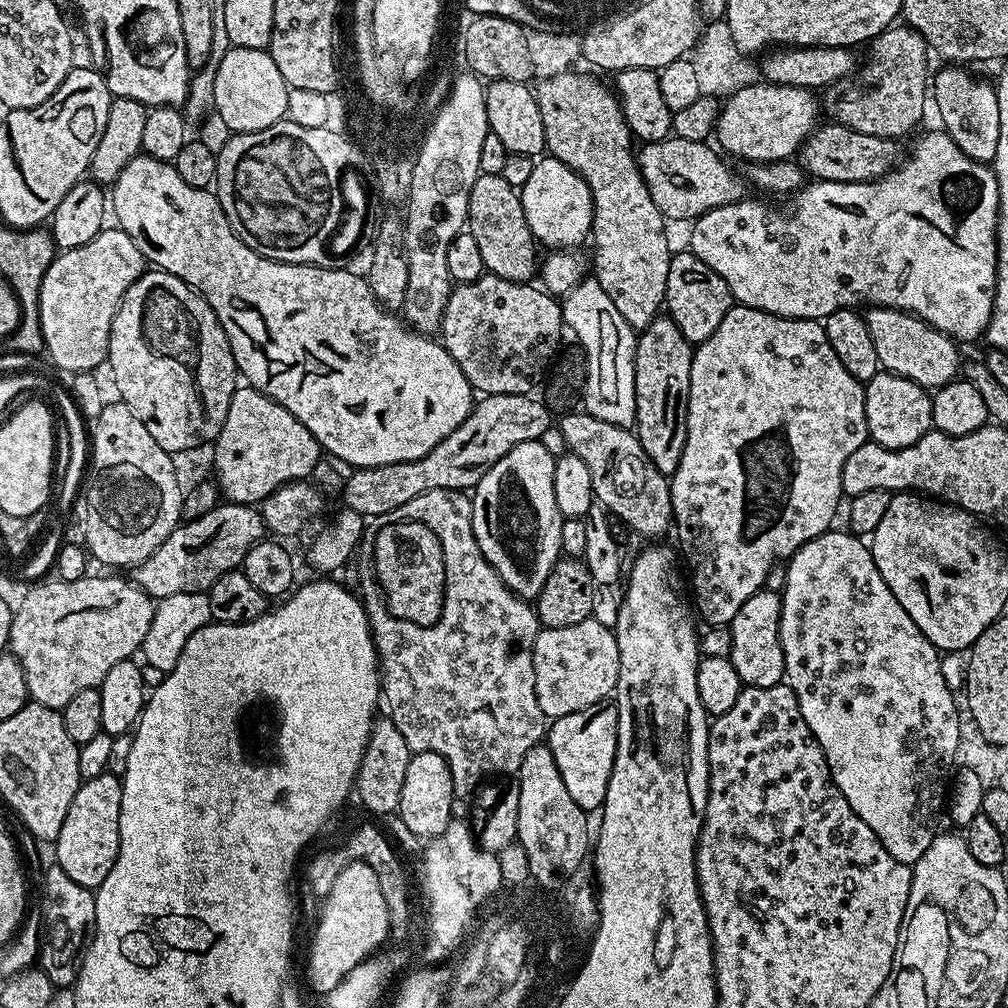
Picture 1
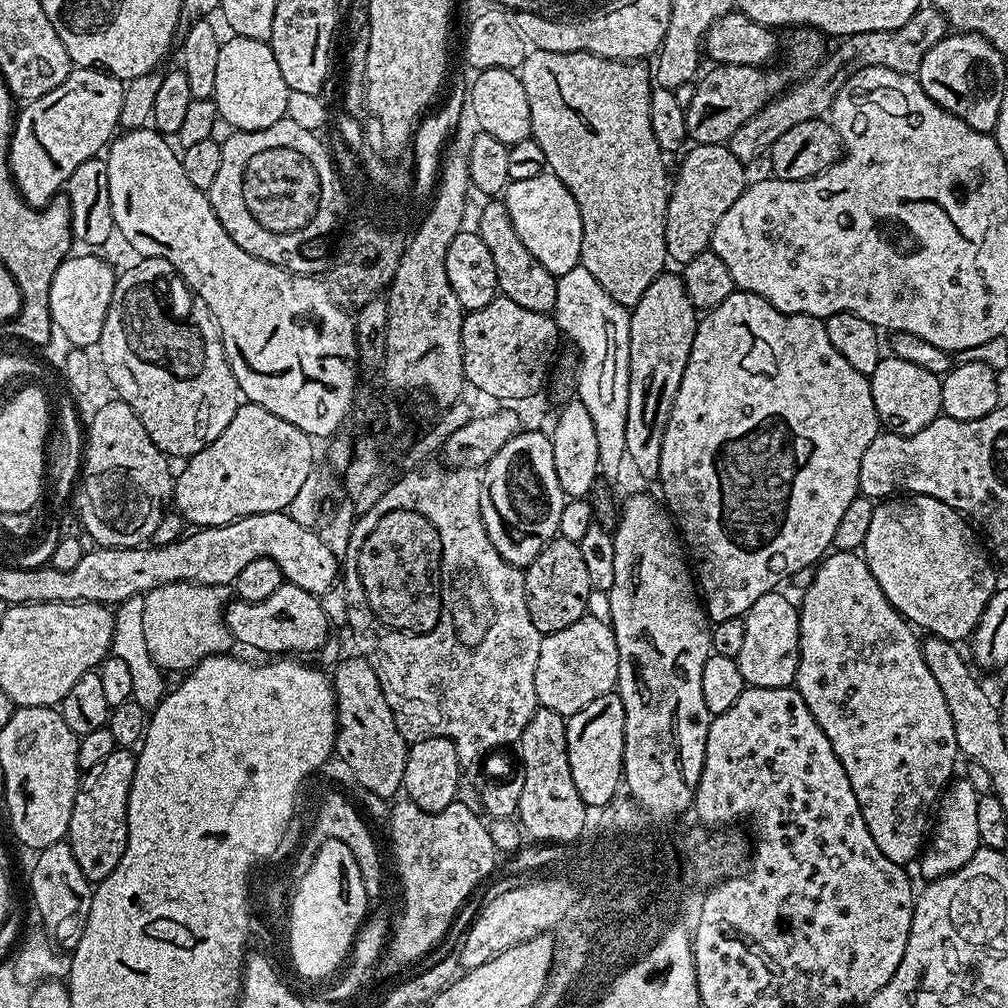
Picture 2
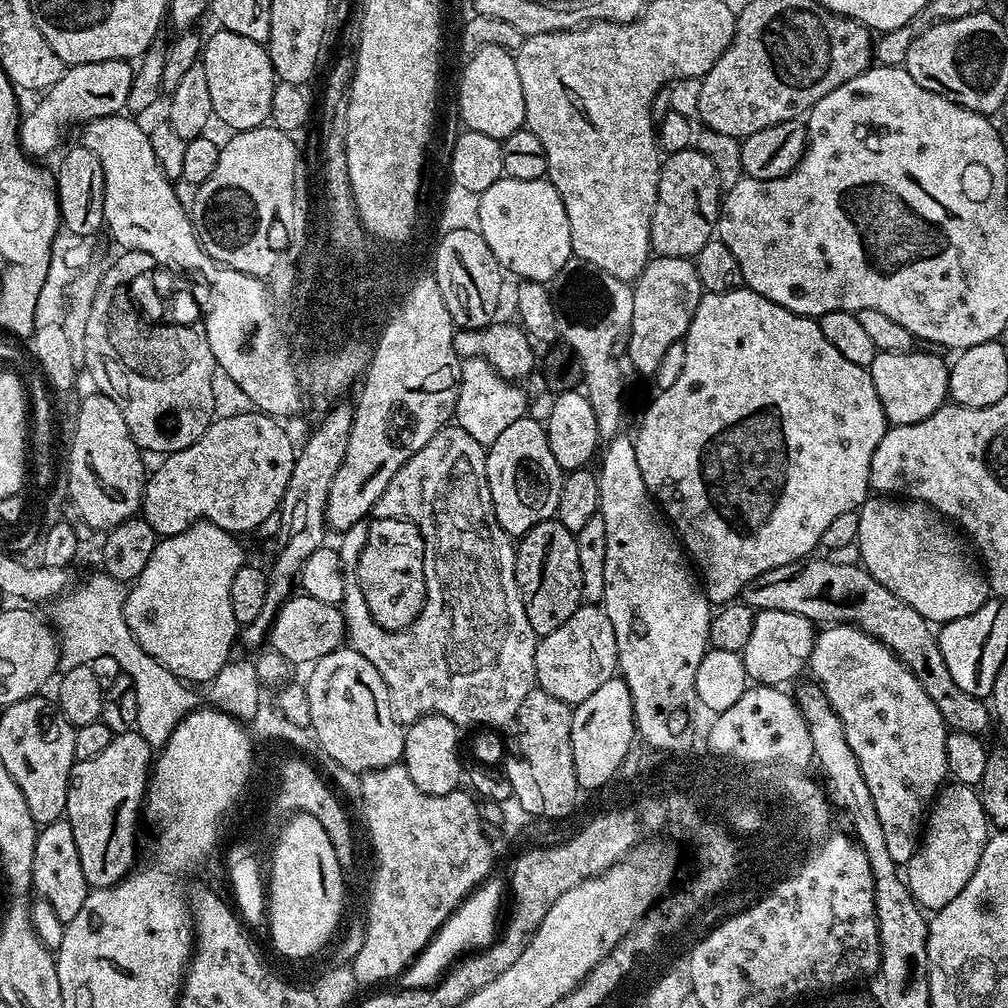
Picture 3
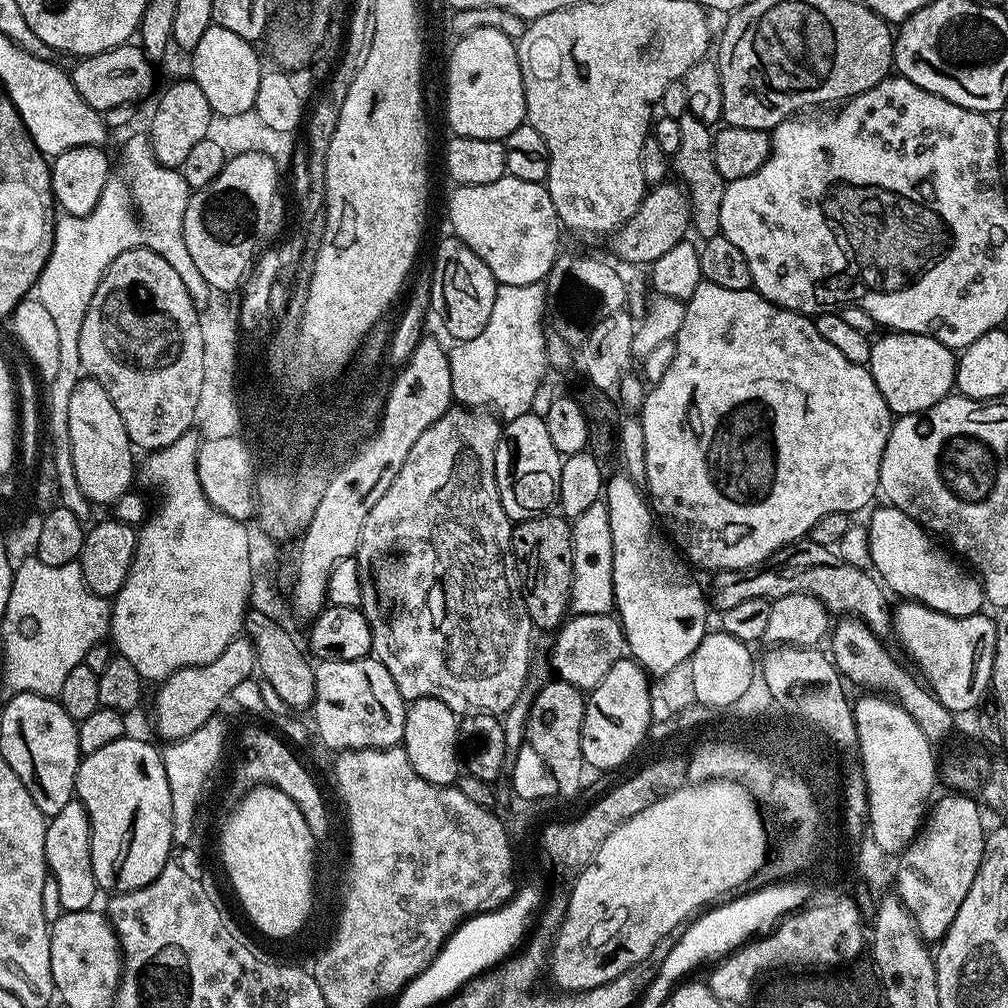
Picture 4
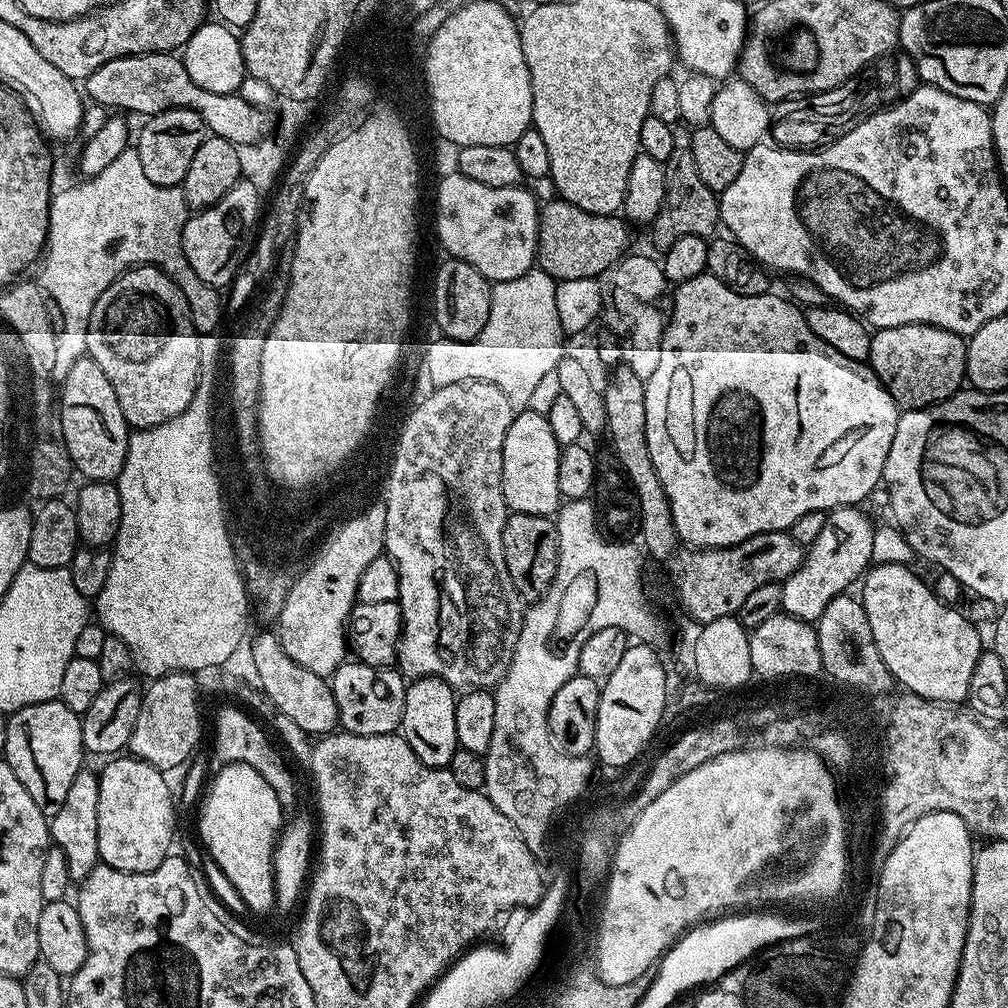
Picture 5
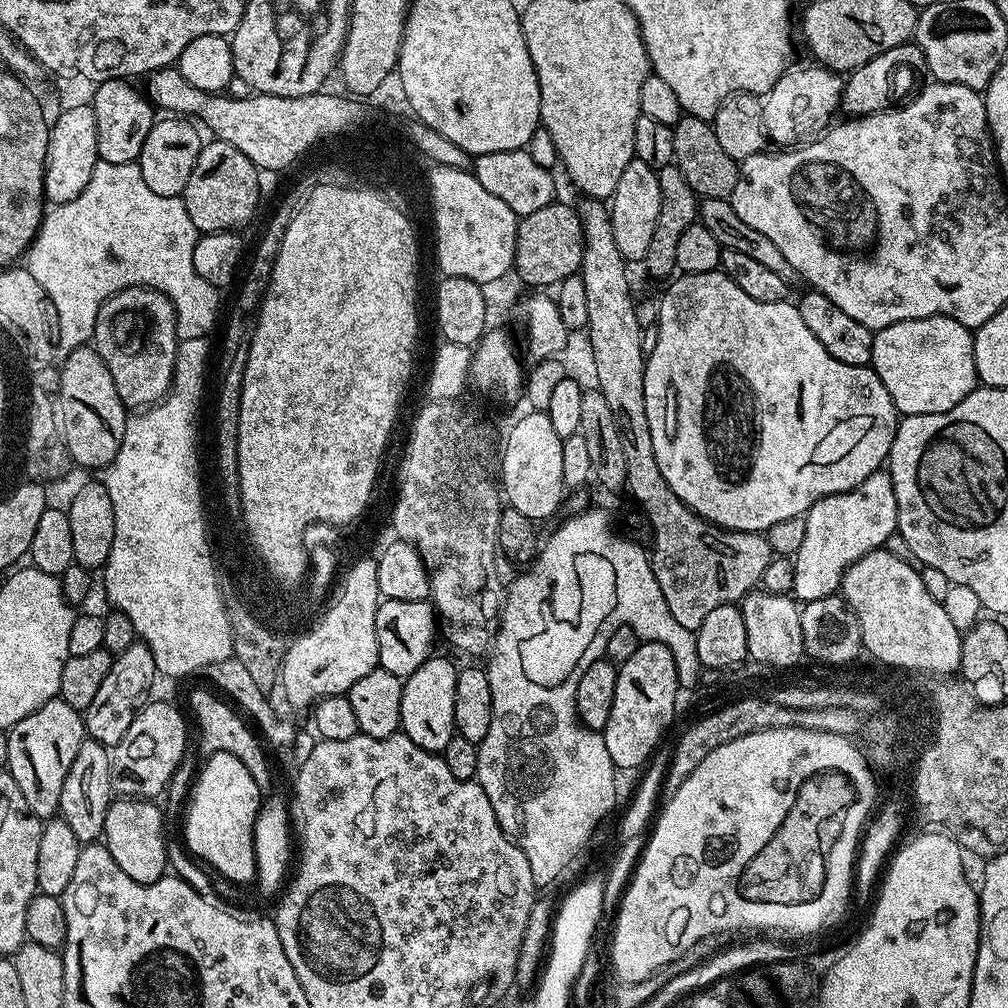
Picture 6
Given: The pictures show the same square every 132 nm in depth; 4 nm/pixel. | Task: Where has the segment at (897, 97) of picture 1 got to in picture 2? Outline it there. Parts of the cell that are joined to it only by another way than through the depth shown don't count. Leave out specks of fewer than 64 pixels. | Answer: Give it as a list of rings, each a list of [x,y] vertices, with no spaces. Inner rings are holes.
[[[922,6],[913,16],[906,18],[906,22],[902,22],[902,26],[898,26],[894,30],[870,30],[862,34],[843,37],[837,43],[840,45],[833,52],[831,49],[813,72],[809,72],[807,76],[795,81],[791,86],[785,88],[780,95],[773,96],[768,103],[762,106],[762,110],[758,110],[758,114],[754,114],[754,118],[750,118],[750,122],[742,122],[742,126],[738,126],[738,130],[734,130],[734,134],[730,134],[727,142],[730,154],[734,154],[734,158],[738,158],[745,166],[752,166],[752,163],[760,155],[761,159],[771,149],[774,142],[778,142],[778,138],[782,138],[782,134],[786,134],[786,130],[799,126],[801,122],[810,122],[811,120],[827,117],[831,113],[832,103],[838,94],[838,90],[858,70],[863,68],[889,68],[895,72],[919,73],[922,58],[926,58],[930,46],[938,46],[940,39],[949,35],[949,32],[948,19],[938,9],[931,6]]]

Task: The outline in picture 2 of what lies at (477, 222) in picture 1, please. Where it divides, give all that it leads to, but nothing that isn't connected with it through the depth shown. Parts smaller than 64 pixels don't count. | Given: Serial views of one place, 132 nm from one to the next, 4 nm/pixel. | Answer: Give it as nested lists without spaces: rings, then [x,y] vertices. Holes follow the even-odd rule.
[[[488,200],[484,204],[478,218],[476,231],[492,254],[499,293],[510,298],[518,306],[525,307],[526,310],[532,310],[534,313],[551,313],[557,302],[557,277],[550,274],[530,254],[526,246],[522,245],[522,240],[518,238],[518,234],[514,231],[509,212],[506,210],[503,201]]]

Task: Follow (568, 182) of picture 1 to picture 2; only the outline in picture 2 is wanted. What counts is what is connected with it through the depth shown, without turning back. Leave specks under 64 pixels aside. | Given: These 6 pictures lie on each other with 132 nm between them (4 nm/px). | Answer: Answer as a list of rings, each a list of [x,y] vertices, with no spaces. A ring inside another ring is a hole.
[[[546,170],[538,178],[513,180],[504,189],[502,201],[522,245],[550,274],[559,278],[578,267],[582,250],[582,214],[578,214],[574,194],[566,190],[558,177]]]

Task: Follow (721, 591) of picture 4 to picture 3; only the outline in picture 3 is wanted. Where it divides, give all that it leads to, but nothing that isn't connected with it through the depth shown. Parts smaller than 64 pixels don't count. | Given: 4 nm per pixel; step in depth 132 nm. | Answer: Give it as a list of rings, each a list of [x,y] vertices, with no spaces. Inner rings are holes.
[[[820,556],[805,558],[774,570],[766,570],[744,587],[743,603],[754,610],[782,610],[802,614],[813,623],[828,626],[853,624],[882,642],[923,684],[926,694],[939,708],[945,725],[953,731],[981,735],[992,722],[989,707],[979,698],[959,690],[941,654],[940,642],[931,623],[912,606],[887,590],[861,565],[832,564]]]

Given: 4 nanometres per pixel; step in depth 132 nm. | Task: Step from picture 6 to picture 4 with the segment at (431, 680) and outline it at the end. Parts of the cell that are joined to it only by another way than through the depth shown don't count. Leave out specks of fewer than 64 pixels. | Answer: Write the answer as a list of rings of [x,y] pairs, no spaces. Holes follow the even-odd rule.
[[[418,698],[407,705],[404,714],[402,746],[410,758],[410,766],[414,766],[414,770],[418,774],[422,774],[422,778],[426,778],[426,782],[445,786],[452,786],[457,783],[462,773],[462,756],[460,760],[459,754],[456,753],[456,743],[459,740],[462,740],[462,728],[458,723],[457,713],[452,712],[450,706],[446,706],[446,702],[442,702],[438,698]]]

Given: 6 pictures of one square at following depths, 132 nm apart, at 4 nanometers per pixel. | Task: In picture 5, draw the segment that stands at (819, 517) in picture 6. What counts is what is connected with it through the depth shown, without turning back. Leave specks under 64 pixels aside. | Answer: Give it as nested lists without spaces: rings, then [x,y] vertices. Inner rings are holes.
[[[856,506],[847,508],[833,508],[827,513],[825,526],[818,538],[814,539],[812,545],[806,548],[806,555],[803,557],[803,564],[791,577],[783,581],[782,584],[782,609],[789,616],[799,620],[816,622],[826,606],[838,598],[840,595],[849,591],[851,584],[861,579],[873,563],[871,551],[873,549],[874,534],[876,528],[868,521],[868,516]]]

